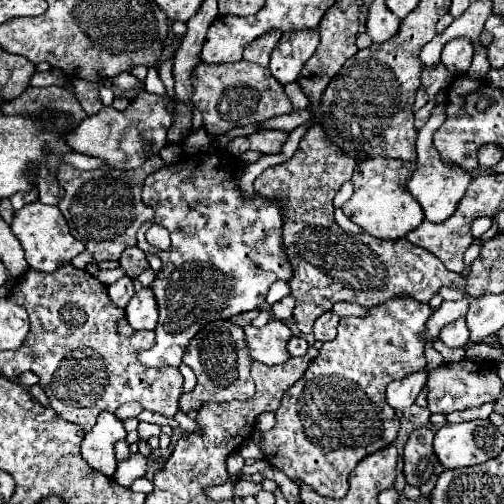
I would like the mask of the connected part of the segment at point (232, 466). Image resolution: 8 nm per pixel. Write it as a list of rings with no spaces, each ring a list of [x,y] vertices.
[[[233,452],[231,456],[229,456],[229,460],[227,460],[227,472],[231,474],[231,476],[235,476],[235,474],[239,474],[241,472],[241,468],[245,466],[245,460],[239,452]]]

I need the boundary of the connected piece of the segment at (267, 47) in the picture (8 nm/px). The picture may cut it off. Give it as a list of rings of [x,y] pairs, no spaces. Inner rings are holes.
[[[271,30],[271,34],[263,34],[263,38],[257,38],[255,42],[251,42],[251,46],[245,48],[243,58],[249,60],[249,62],[255,62],[255,64],[267,66],[267,64],[269,64],[271,50],[273,50],[275,44],[279,42],[279,38],[281,38],[279,30]]]

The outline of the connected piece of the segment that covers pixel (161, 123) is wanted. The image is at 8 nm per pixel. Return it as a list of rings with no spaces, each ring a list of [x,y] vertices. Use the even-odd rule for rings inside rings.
[[[141,90],[129,106],[121,112],[113,106],[103,106],[97,114],[87,116],[71,134],[67,134],[67,142],[87,156],[97,156],[119,170],[133,170],[143,166],[151,154],[159,154],[159,150],[167,142],[167,128],[171,126],[173,118],[167,106],[171,104],[169,94],[149,94],[147,90]]]

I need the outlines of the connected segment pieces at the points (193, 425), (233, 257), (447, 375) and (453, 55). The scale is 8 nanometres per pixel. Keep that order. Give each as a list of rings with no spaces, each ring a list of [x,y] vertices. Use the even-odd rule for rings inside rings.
[[[179,410],[179,412],[175,414],[175,420],[179,422],[179,426],[181,426],[185,432],[197,432],[197,430],[199,430],[197,422],[191,420],[191,418],[187,418],[187,414],[183,414],[183,410]]]
[[[199,152],[179,160],[169,168],[161,168],[153,172],[143,184],[143,202],[147,202],[155,210],[155,218],[149,222],[159,224],[169,230],[171,234],[171,248],[165,252],[155,250],[147,238],[147,224],[139,228],[137,234],[137,248],[145,254],[157,254],[163,262],[161,272],[157,274],[155,282],[151,284],[153,294],[159,304],[159,324],[155,328],[157,342],[149,350],[139,352],[139,362],[147,368],[165,368],[165,366],[181,366],[181,358],[189,340],[213,320],[227,320],[239,312],[255,310],[265,306],[265,296],[277,280],[289,282],[293,268],[285,254],[283,246],[283,214],[279,202],[275,198],[261,198],[261,194],[253,194],[249,198],[243,196],[239,190],[235,170],[225,166],[221,154]]]
[[[463,358],[459,362],[443,364],[435,370],[431,370],[429,378],[427,378],[427,388],[429,388],[427,408],[433,414],[449,414],[455,410],[467,410],[473,406],[481,406],[485,402],[497,402],[499,394],[503,392],[503,382],[491,366]]]
[[[455,38],[451,42],[447,42],[447,46],[441,52],[441,62],[445,64],[447,70],[453,70],[451,74],[463,74],[469,70],[471,66],[471,58],[473,58],[475,48],[471,46],[471,42],[467,42],[467,38]]]

